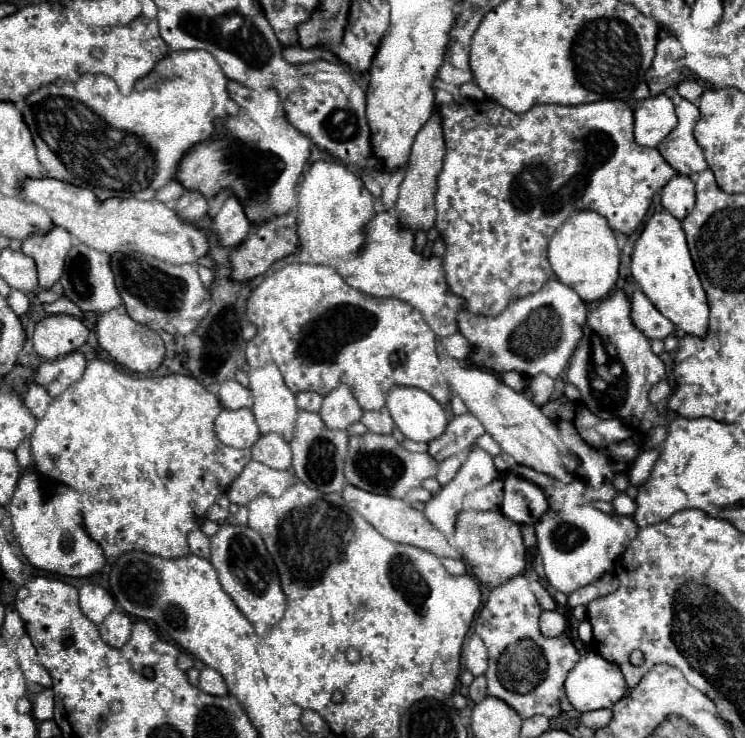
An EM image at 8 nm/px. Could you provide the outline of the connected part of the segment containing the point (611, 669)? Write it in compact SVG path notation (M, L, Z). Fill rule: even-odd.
M585 653L579 663L575 663L575 667L569 671L567 679L565 679L565 693L569 703L585 713L585 711L593 711L593 709L601 709L601 707L613 707L615 701L619 701L625 693L625 679L623 673L619 671L619 667L607 659L603 659L599 653Z

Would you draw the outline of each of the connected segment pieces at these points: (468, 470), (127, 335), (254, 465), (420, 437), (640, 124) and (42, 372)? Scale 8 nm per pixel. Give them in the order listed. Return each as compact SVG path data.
M473 445L469 451L467 451L467 457L465 457L465 463L463 467L457 471L457 475L441 487L441 491L437 491L427 503L425 503L425 517L445 535L445 537L451 537L453 531L455 531L455 517L457 513L463 509L463 497L495 479L501 479L501 473L497 471L495 463L493 463L493 457L487 455L487 451L483 451L481 447Z
M107 311L101 313L97 319L97 337L99 337L99 345L123 367L127 367L129 371L135 373L151 373L155 371L163 359L165 359L165 343L161 339L159 333L151 331L147 325L135 323L125 311Z
M291 451L291 467L289 469L271 469L259 461L251 461L241 475L233 481L227 491L231 503L247 505L257 495L279 497L285 489L289 489L295 481L301 481L293 471L293 451Z
M393 387L387 397L387 409L407 439L429 443L437 439L447 425L441 405L423 389Z
M661 93L639 101L635 109L635 143L643 147L657 147L677 125L673 101Z
M71 351L71 355L65 355L63 359L53 359L53 361L41 363L35 369L33 379L39 379L39 383L43 383L43 387L47 387L49 395L57 397L71 383L81 379L85 365L87 365L87 359L79 351Z

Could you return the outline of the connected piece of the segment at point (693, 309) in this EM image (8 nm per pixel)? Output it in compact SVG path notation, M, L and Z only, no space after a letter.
M664 209L654 213L641 231L631 255L631 273L649 301L675 323L675 335L705 335L709 305L701 279L693 267L681 223Z

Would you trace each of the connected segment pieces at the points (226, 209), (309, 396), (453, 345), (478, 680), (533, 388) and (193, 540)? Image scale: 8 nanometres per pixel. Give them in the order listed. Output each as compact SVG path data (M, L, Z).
M229 197L219 213L213 219L213 231L219 237L223 247L235 247L243 241L249 231L249 219L243 213L241 203L235 197Z
M313 391L297 393L297 409L299 411L319 411L321 401L323 401L323 397L319 393L313 393Z
M461 333L449 335L449 337L445 339L445 349L447 349L447 353L449 353L451 357L455 357L455 359L459 359L459 361L467 359L467 355L469 355L469 343L467 343L467 339L465 339Z
M481 675L481 677L475 677L475 681L469 685L469 699L473 701L473 703L479 703L479 701L483 701L487 697L487 681L485 681L485 677Z
M535 375L529 379L529 387L527 387L527 395L533 399L535 405L543 407L543 403L547 403L551 399L551 393L553 393L553 387L555 387L555 381L549 377L549 375Z
M195 529L195 531L187 537L187 543L189 543L189 549L191 549L193 555L199 555L199 557L205 557L205 559L211 557L209 539L207 539L199 529Z

